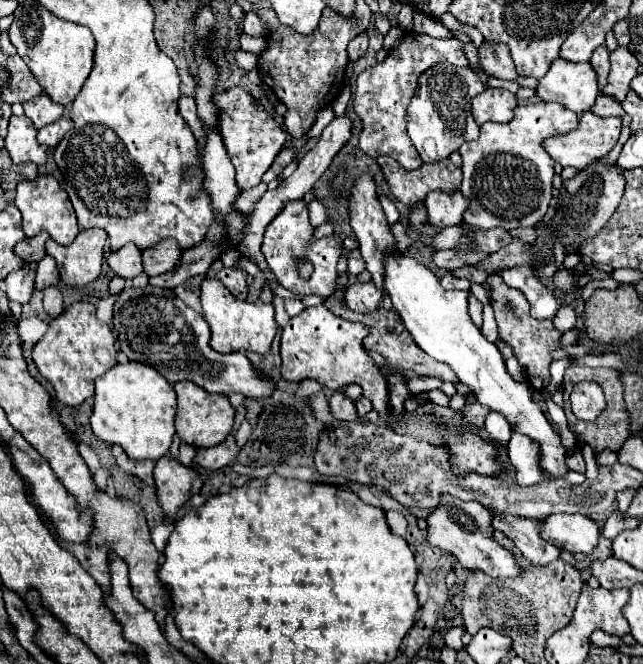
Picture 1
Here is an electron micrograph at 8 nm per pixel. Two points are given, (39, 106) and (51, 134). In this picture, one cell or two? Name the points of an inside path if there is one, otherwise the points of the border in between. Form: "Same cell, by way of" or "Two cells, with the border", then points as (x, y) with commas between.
Two cells, with the border (37, 130), (42, 129), (46, 125), (51, 125), (67, 112)

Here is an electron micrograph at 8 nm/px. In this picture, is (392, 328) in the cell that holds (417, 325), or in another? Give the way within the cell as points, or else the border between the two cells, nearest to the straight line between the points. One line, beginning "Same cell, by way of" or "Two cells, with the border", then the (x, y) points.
Two cells, with the border (393, 309), (399, 315), (399, 320), (408, 329), (409, 334), (414, 338), (417, 346), (420, 346), (436, 361), (449, 365), (451, 369)

